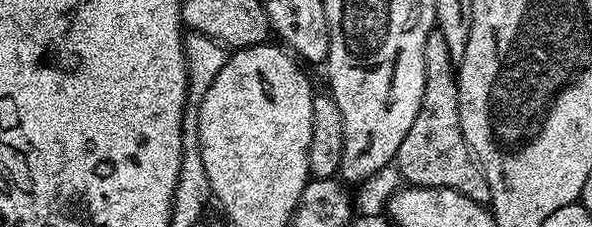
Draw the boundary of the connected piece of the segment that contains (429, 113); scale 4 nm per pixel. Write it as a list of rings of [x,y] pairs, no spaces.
[[[438,30],[425,38],[425,94],[421,110],[417,110],[417,118],[413,118],[413,126],[409,126],[409,134],[405,134],[393,164],[399,167],[408,185],[457,190],[457,194],[465,194],[473,202],[490,205],[489,182],[485,182],[485,174],[461,130],[457,61],[449,54],[449,45]]]

